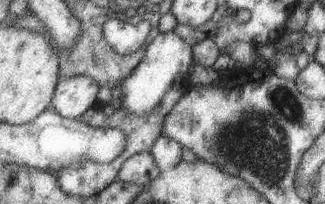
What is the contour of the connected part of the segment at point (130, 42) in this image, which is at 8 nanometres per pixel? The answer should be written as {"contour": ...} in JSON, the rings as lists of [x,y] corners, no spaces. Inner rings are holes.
{"contour":[[[114,16],[103,24],[105,40],[120,55],[130,55],[136,51],[147,40],[150,30],[151,23],[148,20],[127,26],[119,16]]]}

